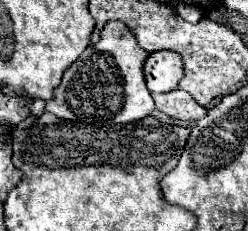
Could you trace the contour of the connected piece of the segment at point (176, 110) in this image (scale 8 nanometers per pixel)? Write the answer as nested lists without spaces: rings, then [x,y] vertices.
[[[174,90],[174,92],[166,92],[166,94],[152,94],[156,108],[162,114],[168,114],[170,118],[176,120],[200,120],[202,116],[206,116],[206,108],[196,104],[196,100],[192,100],[192,96],[188,96],[184,90]]]

